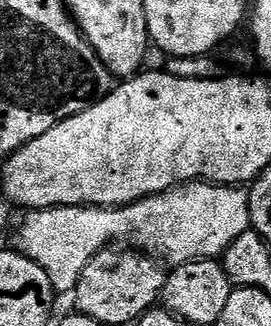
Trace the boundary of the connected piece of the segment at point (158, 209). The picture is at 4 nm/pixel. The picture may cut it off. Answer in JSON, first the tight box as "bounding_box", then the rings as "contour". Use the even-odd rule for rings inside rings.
{"bounding_box":[16,182,252,293],"contour":[[[189,182],[168,188],[165,192],[156,192],[144,200],[136,200],[115,208],[103,206],[77,206],[74,208],[45,208],[27,213],[24,225],[20,228],[16,240],[18,251],[26,258],[38,262],[46,274],[50,274],[50,282],[57,293],[71,293],[75,289],[82,270],[104,248],[113,242],[123,242],[133,249],[139,250],[153,258],[159,258],[169,265],[185,264],[191,260],[211,260],[223,257],[226,249],[232,245],[234,238],[252,228],[248,192],[240,186],[227,184],[209,184],[207,182]]]}

